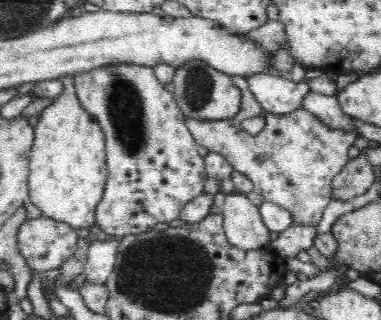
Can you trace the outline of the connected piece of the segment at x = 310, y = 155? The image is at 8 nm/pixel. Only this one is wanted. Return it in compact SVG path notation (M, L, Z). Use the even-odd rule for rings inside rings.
M243 87L241 91L242 104L235 117L214 122L185 119L188 130L192 133L199 147L206 147L209 152L221 155L237 173L245 175L253 184L252 190L259 193L263 197L263 201L280 205L289 210L293 214L293 223L297 225L316 225L321 219L323 208L332 198L333 177L339 173L339 170L349 159L348 149L359 138L359 133L354 133L354 130L333 129L305 108L297 109L285 115L266 112L249 88ZM251 117L263 117L265 119L265 127L257 135L250 135L241 126L244 119L251 119Z

